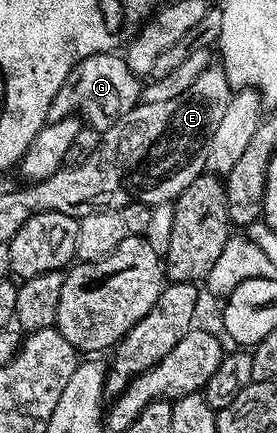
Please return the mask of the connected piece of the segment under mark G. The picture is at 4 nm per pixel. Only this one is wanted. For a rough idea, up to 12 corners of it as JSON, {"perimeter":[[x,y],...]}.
{"perimeter":[[120,54],[88,56],[48,108],[112,129],[140,102],[140,78]]}

